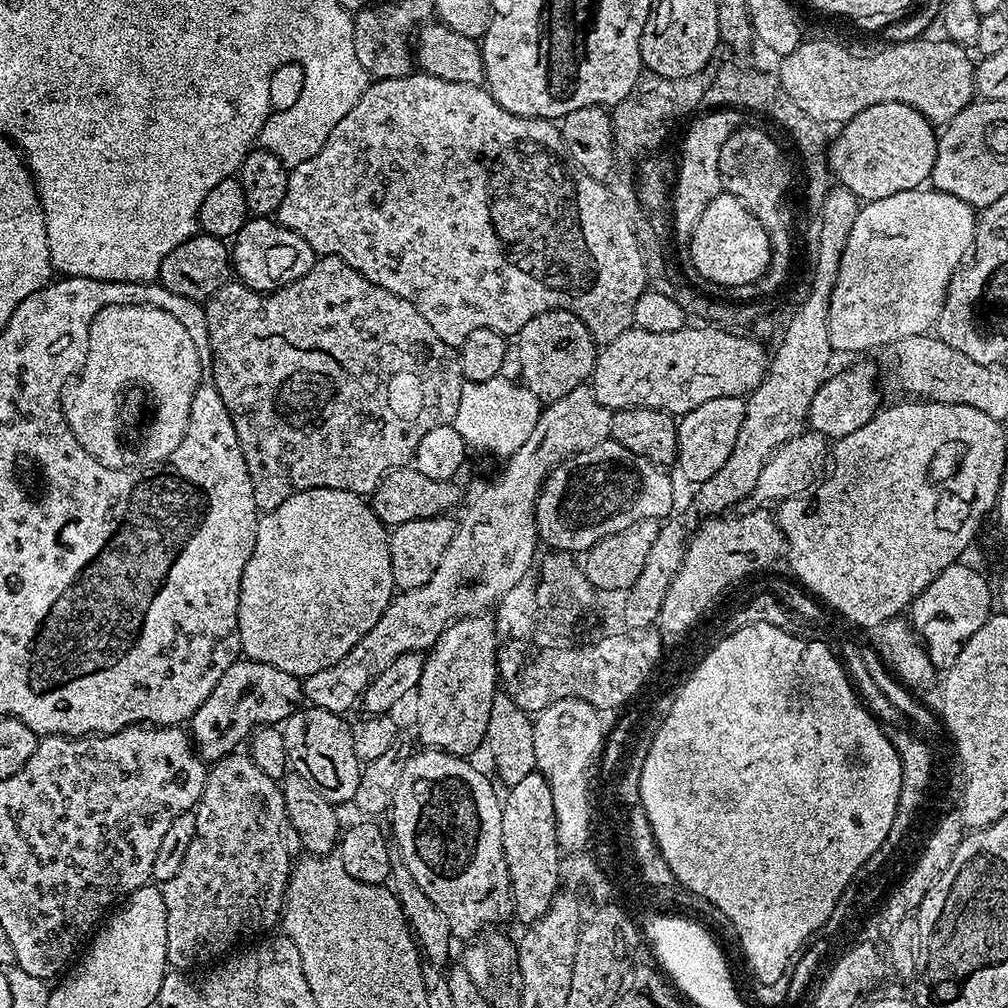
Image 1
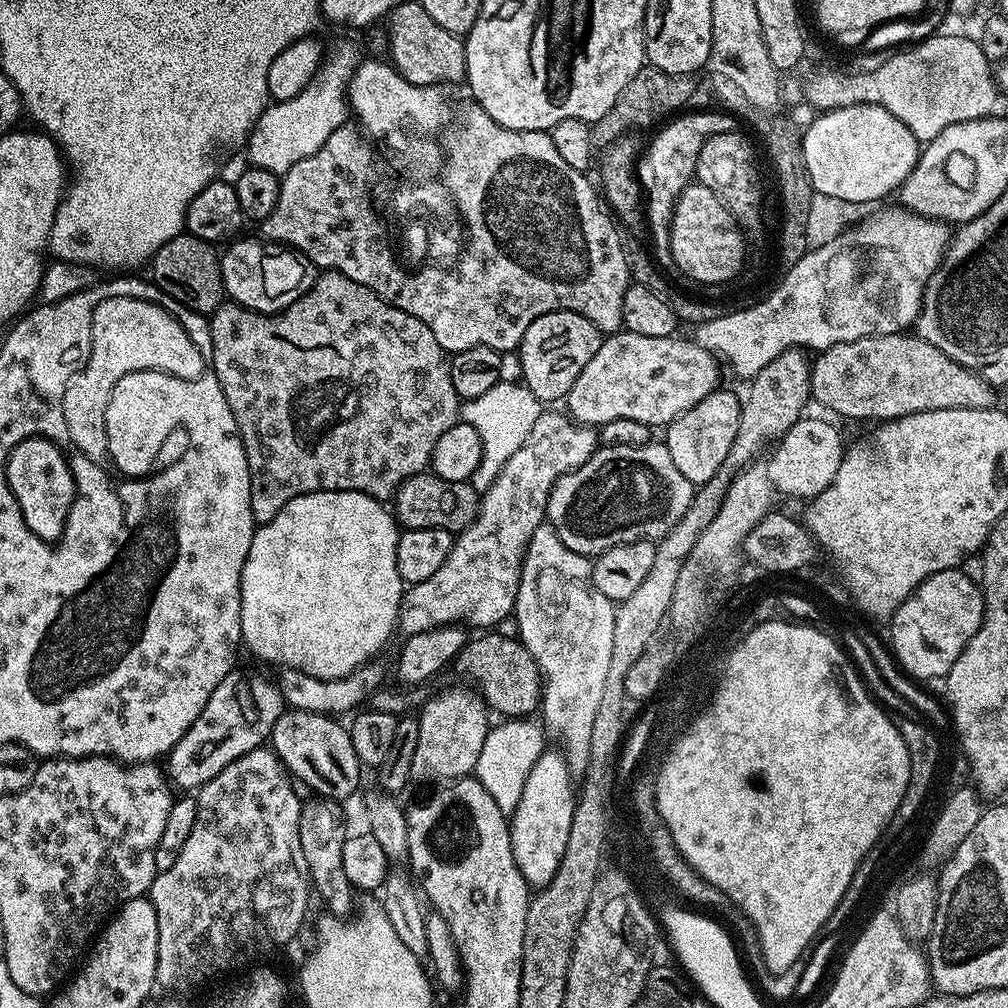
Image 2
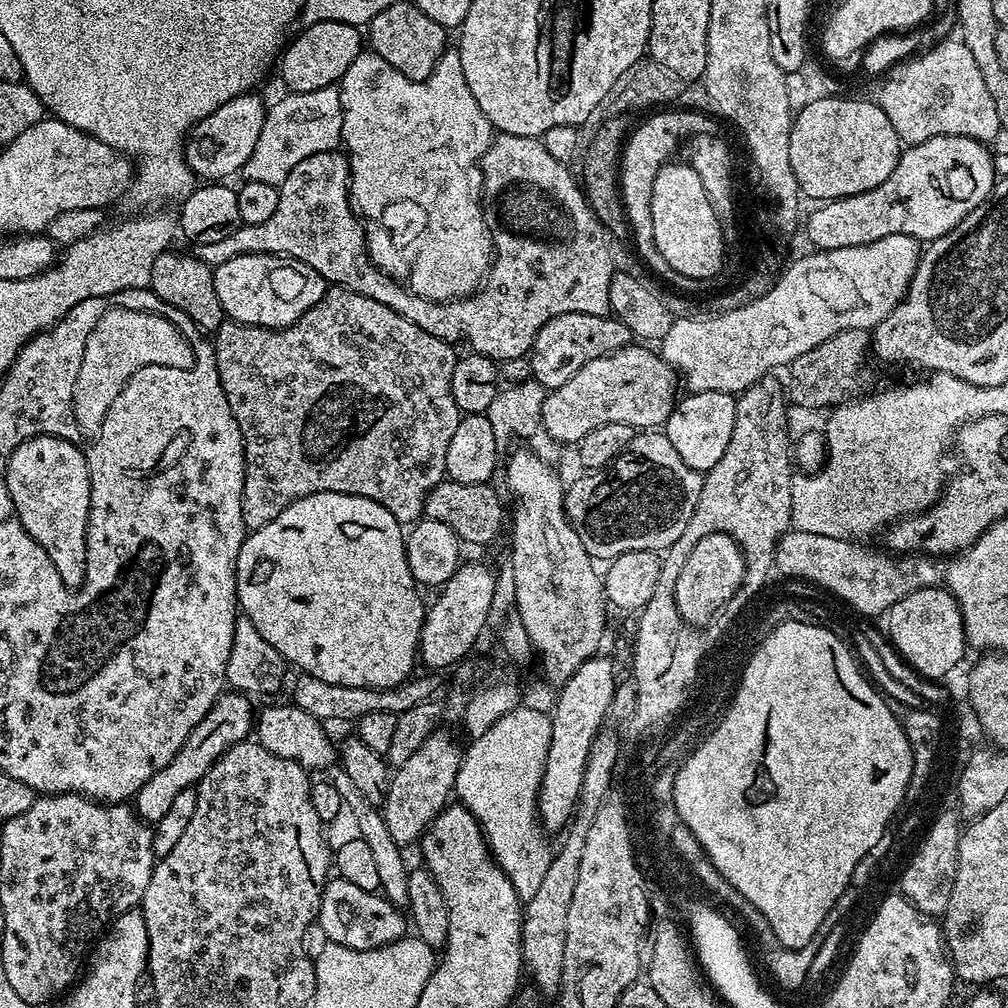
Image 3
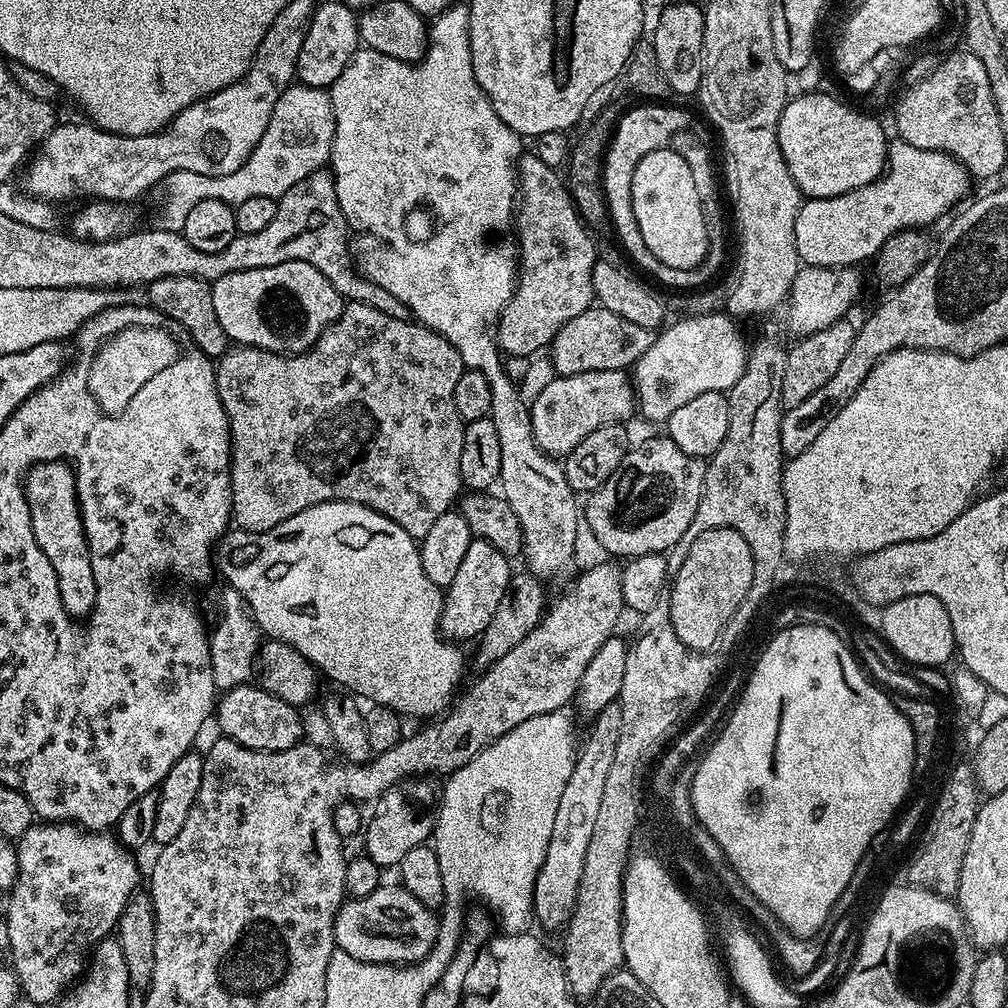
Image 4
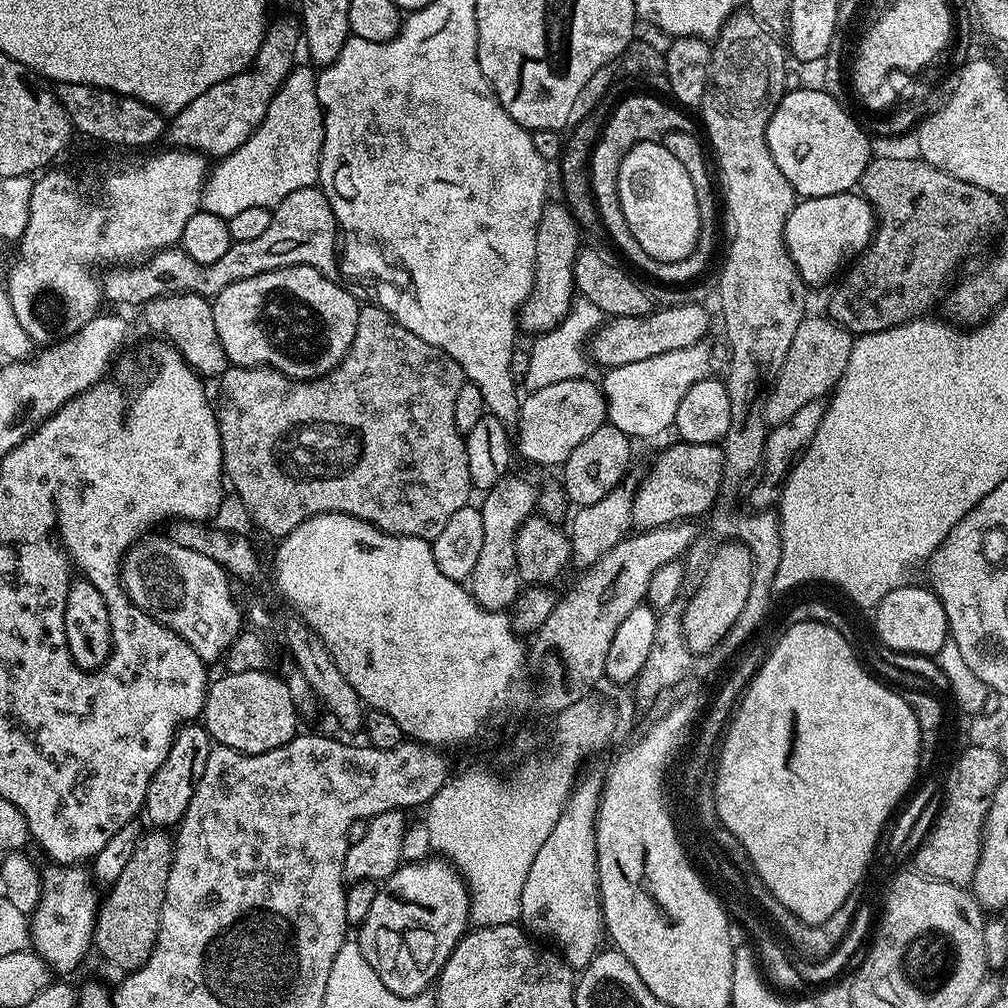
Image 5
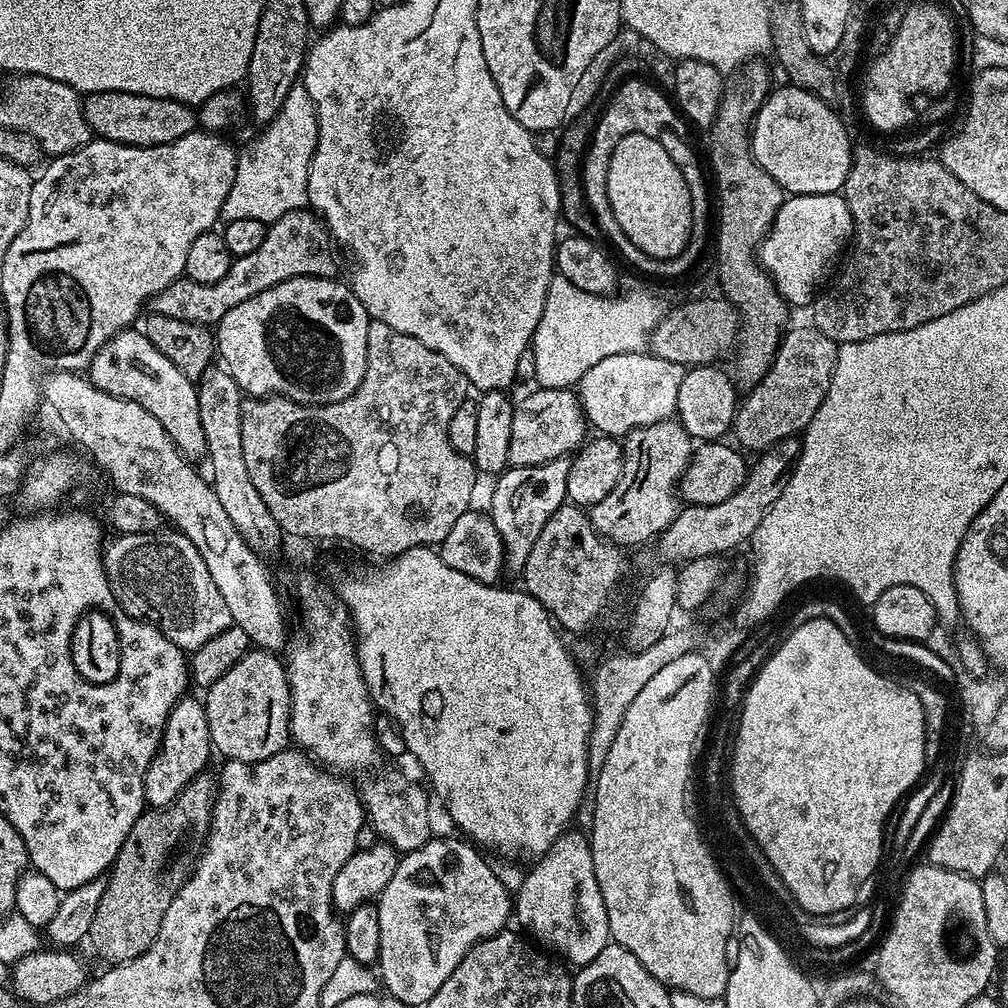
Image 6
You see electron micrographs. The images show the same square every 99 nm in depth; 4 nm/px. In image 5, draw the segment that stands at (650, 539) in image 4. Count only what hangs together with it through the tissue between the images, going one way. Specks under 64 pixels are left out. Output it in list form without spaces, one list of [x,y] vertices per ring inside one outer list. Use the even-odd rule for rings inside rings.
[[[675,443],[657,458],[648,477],[635,485],[632,522],[637,529],[661,528],[679,520],[695,521],[719,498],[720,487],[725,487],[724,449],[720,444]]]

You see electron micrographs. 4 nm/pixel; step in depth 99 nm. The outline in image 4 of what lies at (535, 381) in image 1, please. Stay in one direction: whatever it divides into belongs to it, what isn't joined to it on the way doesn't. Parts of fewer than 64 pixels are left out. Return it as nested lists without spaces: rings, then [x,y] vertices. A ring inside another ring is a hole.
[[[593,306],[578,314],[578,318],[570,318],[570,322],[558,330],[550,345],[550,359],[552,367],[561,376],[594,370],[628,370],[642,358],[642,354],[646,354],[646,350],[650,350],[653,339],[653,329],[626,322],[626,318],[618,318],[618,314],[610,310]]]

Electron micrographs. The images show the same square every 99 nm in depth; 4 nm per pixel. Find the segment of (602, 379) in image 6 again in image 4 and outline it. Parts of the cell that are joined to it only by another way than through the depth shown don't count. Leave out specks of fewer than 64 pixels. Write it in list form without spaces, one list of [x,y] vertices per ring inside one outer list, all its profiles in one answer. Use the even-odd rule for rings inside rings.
[[[717,310],[710,316],[686,316],[677,321],[677,324],[669,323],[653,339],[650,350],[646,350],[646,354],[642,354],[642,358],[638,358],[634,365],[634,391],[638,412],[648,420],[667,422],[674,410],[686,406],[686,402],[698,398],[698,394],[727,393],[728,389],[734,386],[734,382],[742,378],[742,370],[748,361],[749,341],[744,341],[743,334],[736,329],[737,321],[731,315]]]

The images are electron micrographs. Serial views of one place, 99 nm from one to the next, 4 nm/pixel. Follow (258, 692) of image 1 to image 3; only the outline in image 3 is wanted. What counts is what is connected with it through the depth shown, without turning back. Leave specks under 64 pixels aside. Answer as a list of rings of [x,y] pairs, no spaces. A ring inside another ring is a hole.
[[[234,690],[221,693],[206,717],[190,732],[182,750],[174,758],[170,758],[167,766],[158,770],[158,774],[154,774],[150,782],[146,782],[136,791],[134,811],[145,824],[155,826],[165,816],[166,810],[170,810],[174,798],[178,798],[182,790],[195,787],[222,753],[251,735],[254,728],[254,711],[252,712],[251,704],[251,699],[243,693]]]

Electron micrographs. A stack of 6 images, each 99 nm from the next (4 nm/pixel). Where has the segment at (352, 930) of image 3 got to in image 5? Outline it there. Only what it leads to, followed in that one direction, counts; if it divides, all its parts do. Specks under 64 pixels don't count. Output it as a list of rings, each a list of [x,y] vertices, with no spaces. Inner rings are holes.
[[[444,858],[405,863],[377,887],[370,914],[358,925],[358,943],[386,990],[410,998],[435,985],[454,946],[469,931],[469,901],[464,877]]]

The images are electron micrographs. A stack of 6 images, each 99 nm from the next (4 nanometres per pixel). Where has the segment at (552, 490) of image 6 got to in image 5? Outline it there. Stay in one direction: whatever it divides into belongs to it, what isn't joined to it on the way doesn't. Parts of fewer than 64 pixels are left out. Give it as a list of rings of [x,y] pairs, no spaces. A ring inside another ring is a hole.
[[[515,474],[504,476],[483,496],[484,504],[479,505],[482,514],[482,551],[472,571],[470,591],[486,610],[502,612],[511,609],[522,591],[516,536],[520,533],[520,525],[537,511],[538,500],[536,504],[535,486],[526,477]]]

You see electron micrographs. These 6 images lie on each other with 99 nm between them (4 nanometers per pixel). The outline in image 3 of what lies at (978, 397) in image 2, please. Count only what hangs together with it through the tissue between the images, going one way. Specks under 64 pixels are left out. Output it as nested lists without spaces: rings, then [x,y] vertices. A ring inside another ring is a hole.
[[[866,328],[842,330],[822,346],[814,346],[814,350],[806,350],[802,358],[787,365],[786,396],[800,408],[828,408],[839,406],[853,395],[852,391],[860,384],[860,371],[864,368],[864,359],[870,356],[870,332]]]

